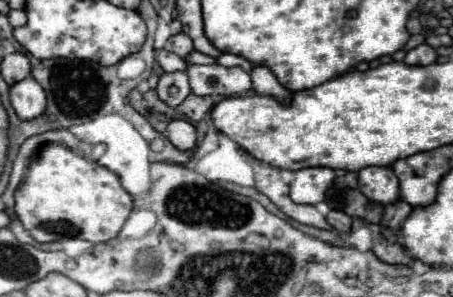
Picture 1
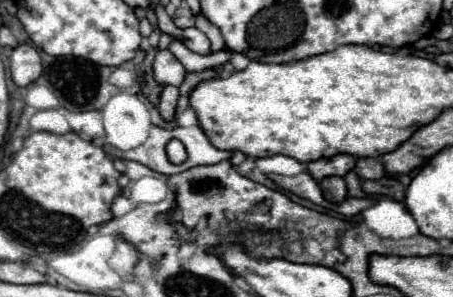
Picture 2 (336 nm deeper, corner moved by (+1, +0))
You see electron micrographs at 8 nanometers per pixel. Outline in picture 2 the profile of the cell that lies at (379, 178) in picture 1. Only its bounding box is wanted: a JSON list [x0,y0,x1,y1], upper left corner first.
[355,159,385,179]

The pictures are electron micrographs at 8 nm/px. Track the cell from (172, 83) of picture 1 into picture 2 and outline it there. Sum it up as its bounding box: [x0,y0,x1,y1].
[153,49,187,87]

